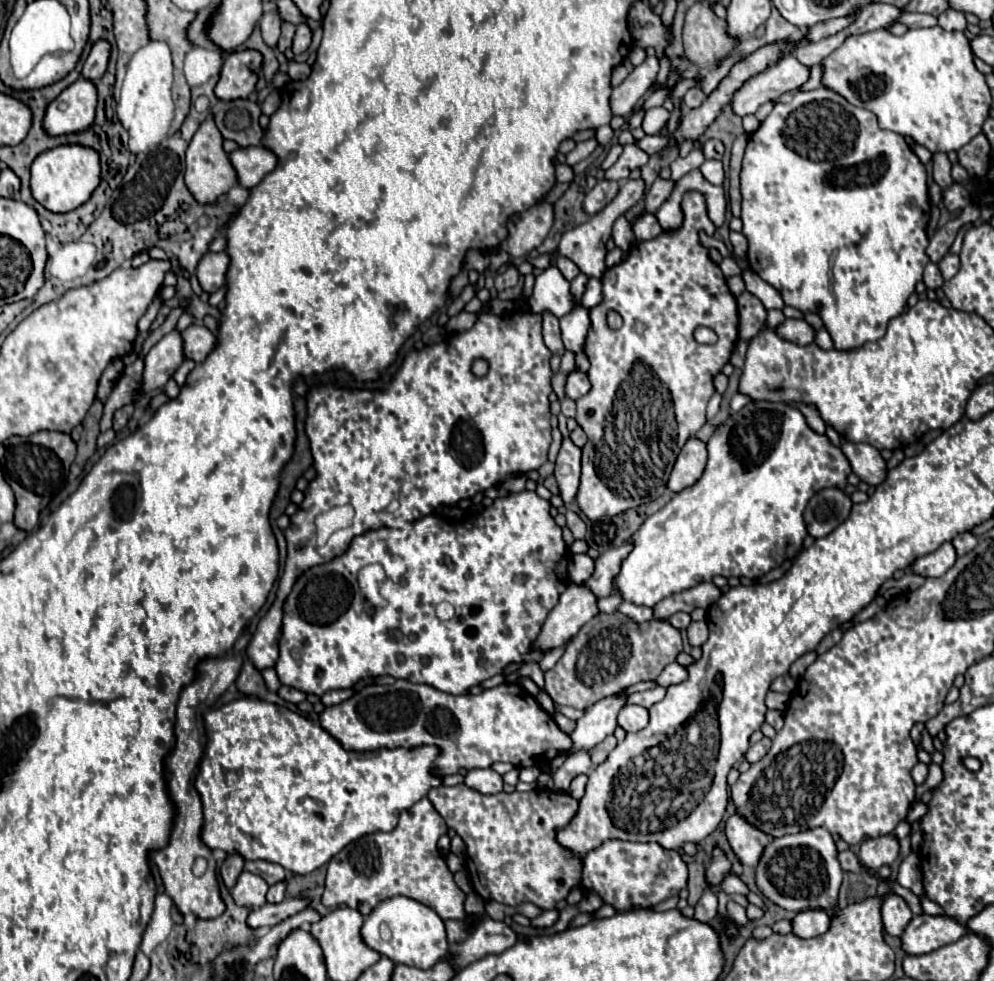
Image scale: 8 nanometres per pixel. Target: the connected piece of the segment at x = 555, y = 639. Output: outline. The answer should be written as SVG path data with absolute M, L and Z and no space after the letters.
M569 584L561 594L559 604L549 612L535 644L541 650L563 646L585 622L597 614L597 596L589 594L589 590L585 590L585 584Z

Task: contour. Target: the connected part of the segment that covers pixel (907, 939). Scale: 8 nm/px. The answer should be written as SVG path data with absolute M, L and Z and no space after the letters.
M919 914L913 916L907 924L901 942L907 954L927 954L951 942L957 942L961 936L967 934L967 926L961 926L955 918L945 914L941 916L927 916Z

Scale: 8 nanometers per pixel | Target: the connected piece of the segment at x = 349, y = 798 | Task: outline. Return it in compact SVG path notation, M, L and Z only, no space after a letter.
M239 698L233 700L221 708L209 710L205 714L205 728L207 728L207 750L205 756L201 760L199 766L199 774L197 774L197 782L195 788L201 794L203 800L203 818L205 818L205 826L201 832L201 840L211 848L221 848L227 854L241 854L243 860L267 860L267 862L275 862L281 864L285 870L291 870L297 875L306 875L313 872L315 868L323 866L325 862L331 860L331 856L335 856L341 848L345 848L349 842L365 836L365 834L373 834L373 832L391 832L397 826L399 820L399 812L407 810L409 806L413 806L415 802L419 802L421 798L425 798L429 794L431 788L437 788L443 784L443 778L435 772L435 762L437 756L441 754L441 750L437 746L415 746L415 748L385 748L385 750L373 750L373 752L353 752L353 750L345 750L341 746L341 742L337 742L337 738L333 738L327 730L323 730L319 724L315 724L309 718L303 718L301 714L285 708L285 706L277 706L259 698Z

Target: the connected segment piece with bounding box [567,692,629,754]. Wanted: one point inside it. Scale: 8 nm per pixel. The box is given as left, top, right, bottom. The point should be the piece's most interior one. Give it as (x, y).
(600, 720)

